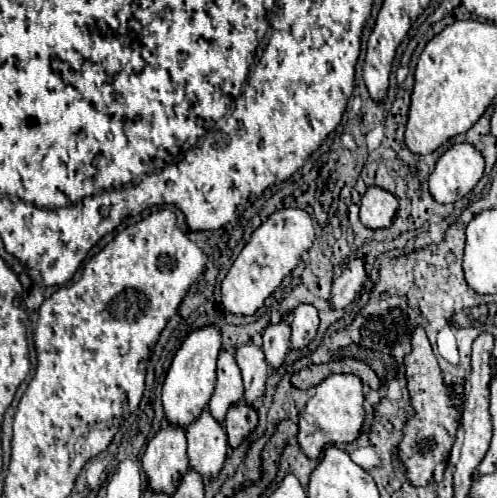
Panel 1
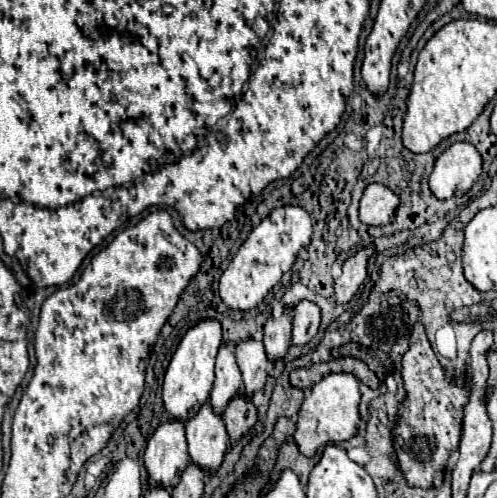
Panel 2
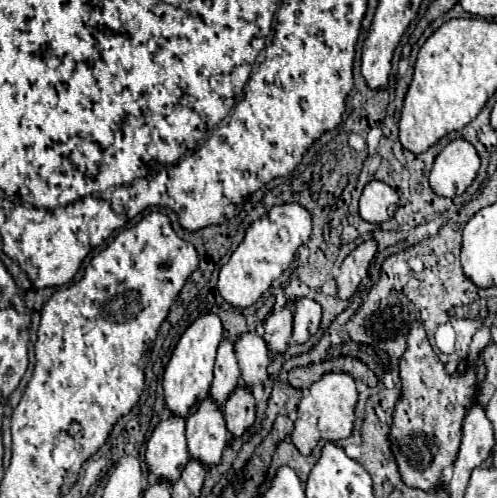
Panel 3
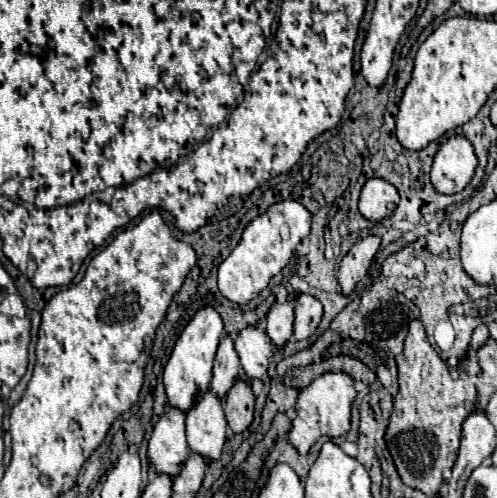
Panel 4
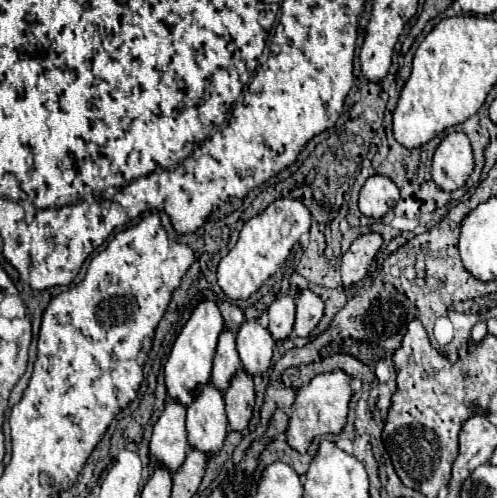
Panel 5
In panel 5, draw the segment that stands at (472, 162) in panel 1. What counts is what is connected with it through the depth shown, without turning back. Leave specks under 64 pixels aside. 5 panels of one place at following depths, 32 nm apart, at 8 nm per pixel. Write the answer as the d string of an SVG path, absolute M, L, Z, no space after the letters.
M450 132L434 152L432 180L442 190L460 188L474 168L474 156L464 132Z

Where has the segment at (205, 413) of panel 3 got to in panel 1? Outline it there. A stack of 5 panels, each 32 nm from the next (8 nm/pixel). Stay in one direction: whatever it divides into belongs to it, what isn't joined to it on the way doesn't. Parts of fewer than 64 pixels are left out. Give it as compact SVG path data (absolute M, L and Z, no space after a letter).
M208 406L188 424L186 438L190 466L206 478L216 478L228 454L228 436L224 424L210 414Z

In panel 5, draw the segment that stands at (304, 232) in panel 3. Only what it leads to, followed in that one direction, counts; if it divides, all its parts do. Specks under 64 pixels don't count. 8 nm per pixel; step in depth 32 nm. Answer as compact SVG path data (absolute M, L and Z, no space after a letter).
M278 198L258 216L250 218L242 230L236 246L218 264L218 284L232 300L252 296L288 258L292 246L310 228L310 210L294 198Z

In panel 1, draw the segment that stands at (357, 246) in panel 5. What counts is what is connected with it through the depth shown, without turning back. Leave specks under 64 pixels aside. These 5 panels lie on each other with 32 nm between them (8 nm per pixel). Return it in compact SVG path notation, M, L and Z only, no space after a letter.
M356 256L354 260L346 262L342 268L342 274L334 280L334 286L332 286L332 298L330 298L332 308L348 306L360 292L364 280L366 280L364 256Z

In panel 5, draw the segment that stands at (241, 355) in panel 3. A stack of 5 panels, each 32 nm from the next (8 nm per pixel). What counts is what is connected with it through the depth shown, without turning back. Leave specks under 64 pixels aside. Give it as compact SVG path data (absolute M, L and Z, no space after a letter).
M260 318L246 320L238 330L236 348L242 360L242 366L248 374L264 374L272 362L274 336L260 322Z

